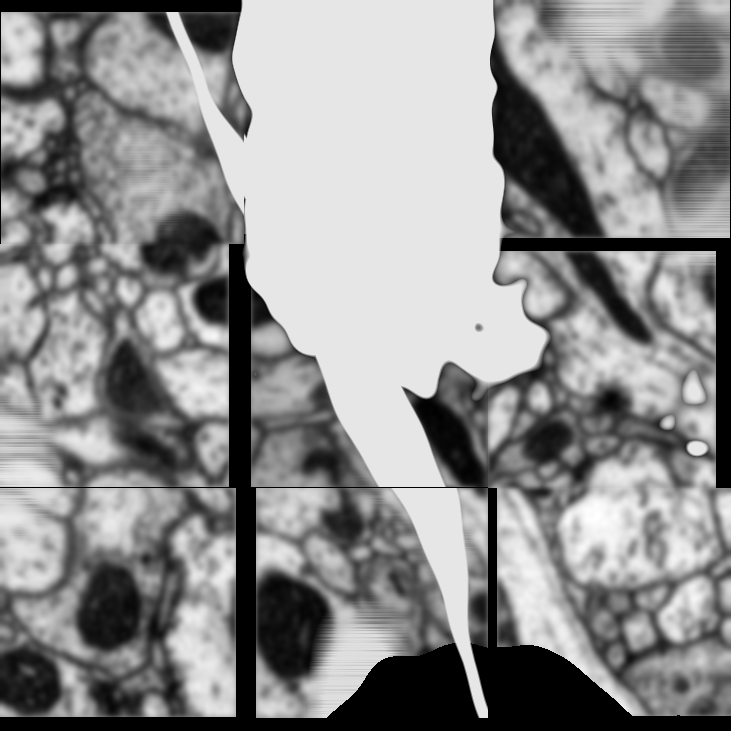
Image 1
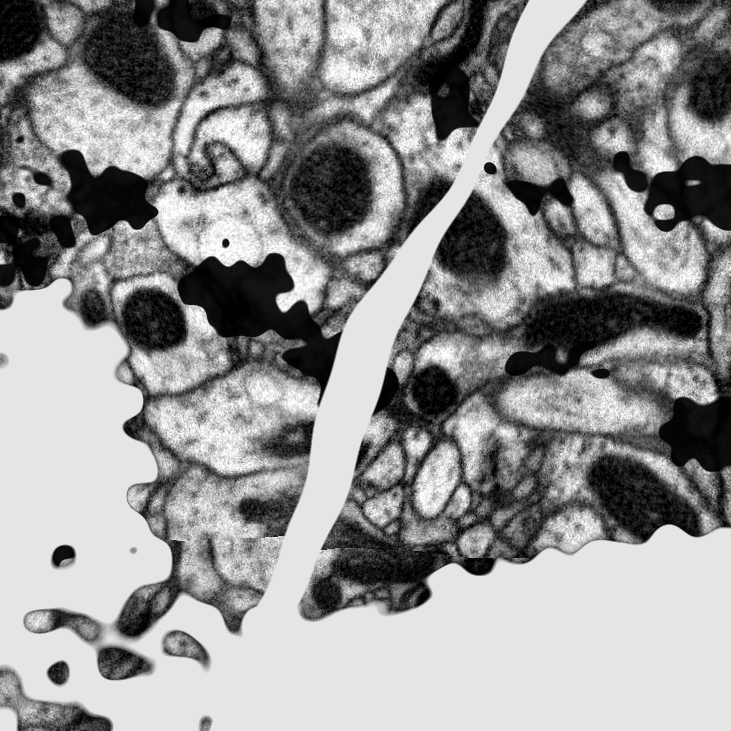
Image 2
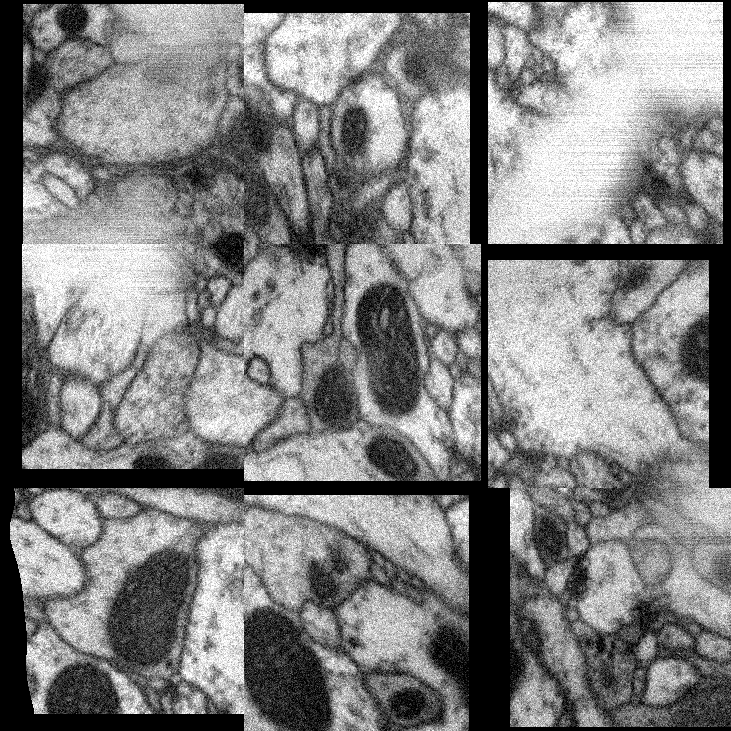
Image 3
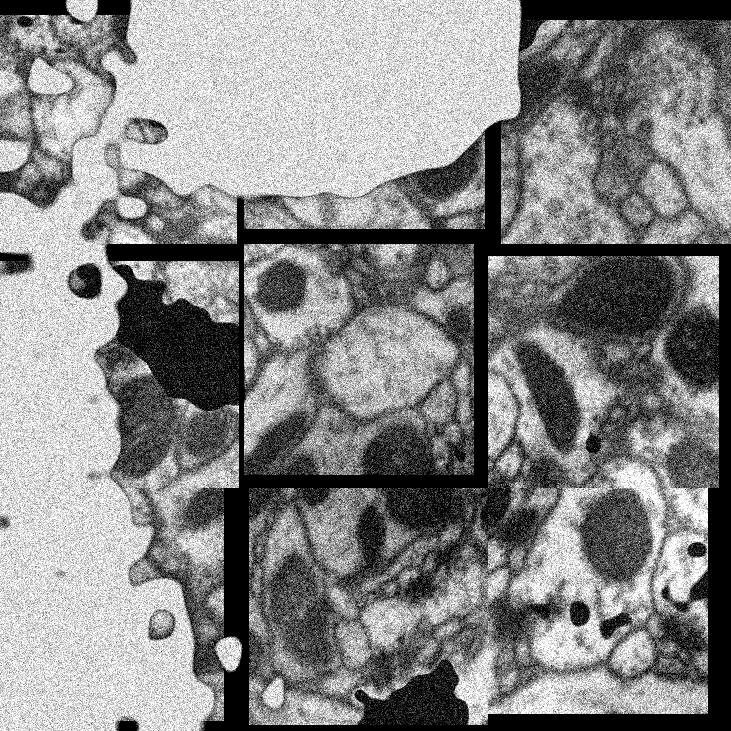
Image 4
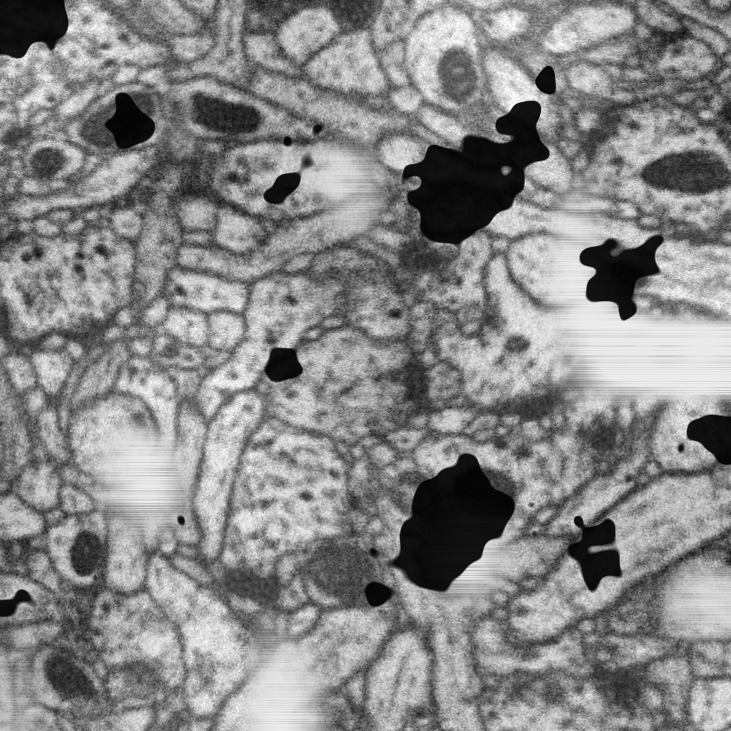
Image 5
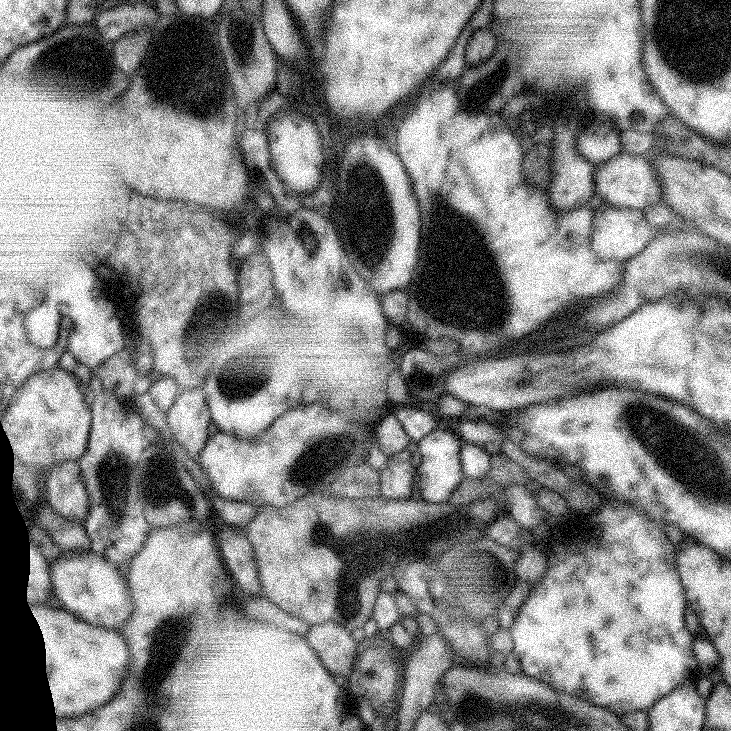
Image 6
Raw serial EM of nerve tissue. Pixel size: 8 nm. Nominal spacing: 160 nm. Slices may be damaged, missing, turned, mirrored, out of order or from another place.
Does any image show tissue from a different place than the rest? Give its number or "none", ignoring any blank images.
5

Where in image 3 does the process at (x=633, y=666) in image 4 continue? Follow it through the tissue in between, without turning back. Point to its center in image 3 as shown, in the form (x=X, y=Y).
(x=666, y=681)

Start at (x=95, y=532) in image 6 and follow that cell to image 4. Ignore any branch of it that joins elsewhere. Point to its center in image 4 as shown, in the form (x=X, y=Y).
(x=152, y=388)

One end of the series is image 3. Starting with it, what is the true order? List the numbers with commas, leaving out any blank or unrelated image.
3, 1, 6, 2, 4

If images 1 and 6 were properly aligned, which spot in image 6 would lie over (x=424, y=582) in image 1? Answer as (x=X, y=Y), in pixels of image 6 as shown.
(x=404, y=667)

